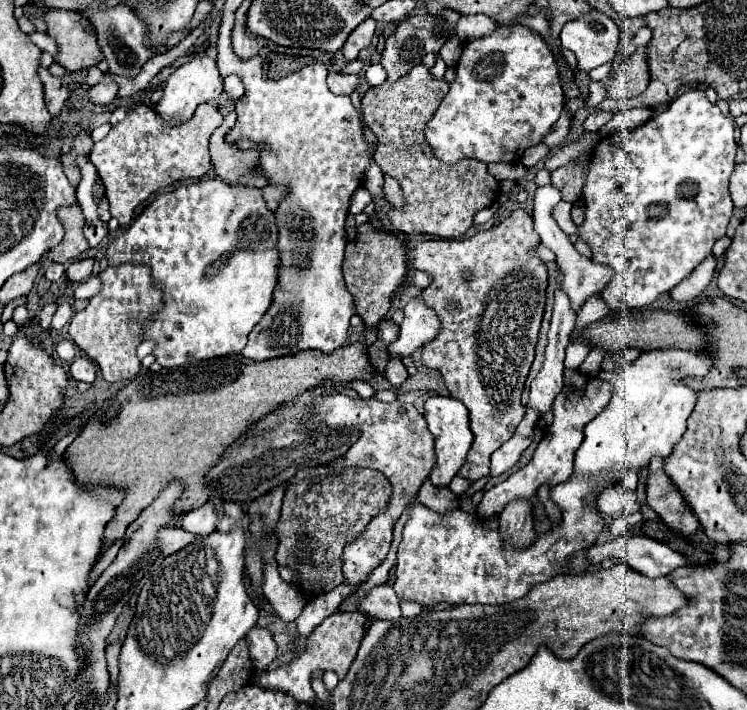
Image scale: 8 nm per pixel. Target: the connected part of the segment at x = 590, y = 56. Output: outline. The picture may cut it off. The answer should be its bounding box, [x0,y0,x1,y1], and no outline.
[560,11,620,71]

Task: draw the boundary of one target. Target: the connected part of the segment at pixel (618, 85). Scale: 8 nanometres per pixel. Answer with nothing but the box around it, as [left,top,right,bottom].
[606,47,650,99]

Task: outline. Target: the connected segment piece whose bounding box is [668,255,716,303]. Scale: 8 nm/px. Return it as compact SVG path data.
M708 255L698 267L694 267L694 271L682 279L682 283L678 283L676 287L670 289L670 299L680 303L680 301L690 301L694 297L700 297L704 293L704 289L708 287L708 283L714 277L714 269L716 269L716 259L712 255Z

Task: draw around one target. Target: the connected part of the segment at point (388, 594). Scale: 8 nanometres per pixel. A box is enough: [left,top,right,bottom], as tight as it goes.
[358,583,400,619]

